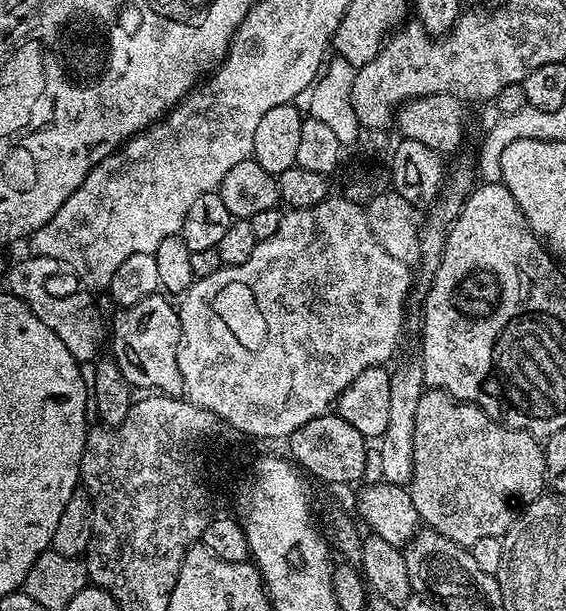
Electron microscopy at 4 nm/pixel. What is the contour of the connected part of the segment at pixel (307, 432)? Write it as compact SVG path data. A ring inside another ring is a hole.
M338 414L319 416L306 422L306 426L298 426L298 430L287 437L287 444L292 451L291 459L309 477L317 476L324 484L352 484L362 479L368 468L369 441Z

